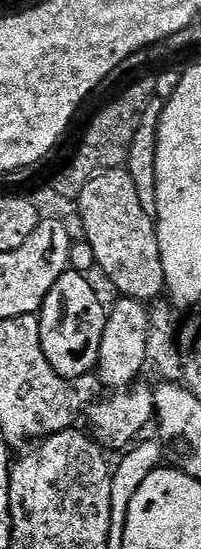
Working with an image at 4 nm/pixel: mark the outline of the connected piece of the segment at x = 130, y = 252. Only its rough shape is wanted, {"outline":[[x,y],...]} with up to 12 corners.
{"outline":[[126,168],[81,191],[83,233],[123,297],[164,296],[156,222]]}

